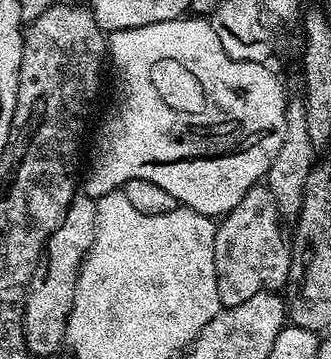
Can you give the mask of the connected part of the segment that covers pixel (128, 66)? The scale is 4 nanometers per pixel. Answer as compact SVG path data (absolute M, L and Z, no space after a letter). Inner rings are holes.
M182 16L172 18L166 22L156 22L140 26L134 30L114 30L107 38L107 58L113 62L113 94L117 99L109 110L109 119L105 122L105 130L97 134L97 151L93 154L93 163L89 171L83 174L83 192L94 200L101 198L112 190L124 187L126 182L133 178L151 180L163 192L175 196L175 200L188 210L194 210L207 217L216 219L224 216L243 200L247 189L245 178L249 180L261 180L266 177L271 168L271 160L279 153L279 147L283 144L283 136L287 132L287 124L275 124L273 122L273 98L287 96L287 90L273 90L273 84L280 84L282 79L279 74L272 70L272 65L263 62L248 62L247 60L235 60L223 52L223 44L219 44L219 36L215 36L215 28L212 21L205 16Z

